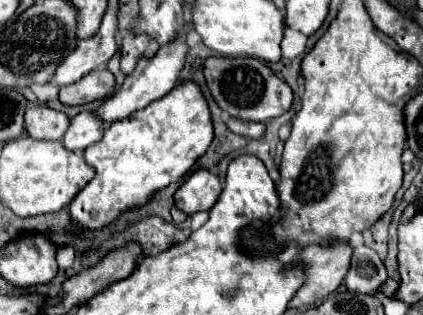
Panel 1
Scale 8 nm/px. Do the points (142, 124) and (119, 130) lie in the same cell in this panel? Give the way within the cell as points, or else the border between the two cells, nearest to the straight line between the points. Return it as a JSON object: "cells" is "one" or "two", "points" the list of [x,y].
{"cells":"one","points":[[130,127]]}

